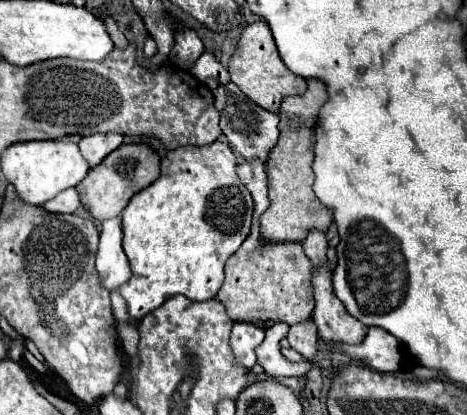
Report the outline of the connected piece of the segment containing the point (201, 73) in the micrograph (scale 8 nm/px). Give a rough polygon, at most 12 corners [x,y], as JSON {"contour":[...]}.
{"contour":[[204,52],[190,68],[200,82],[214,78],[220,84],[230,80],[228,70]]}

